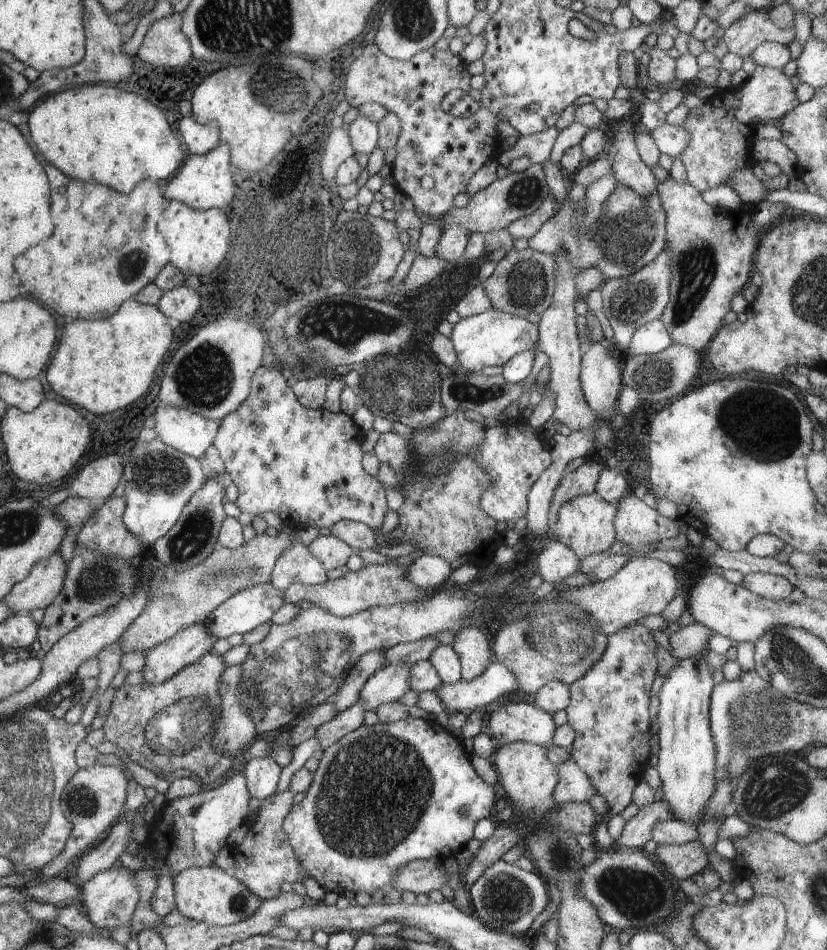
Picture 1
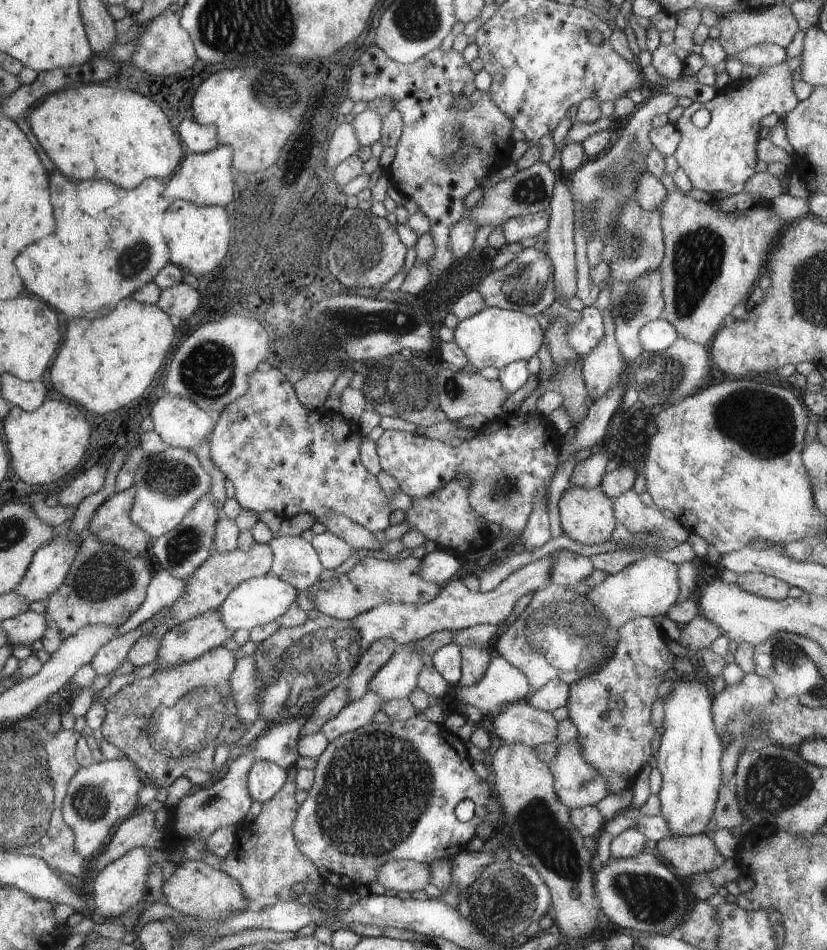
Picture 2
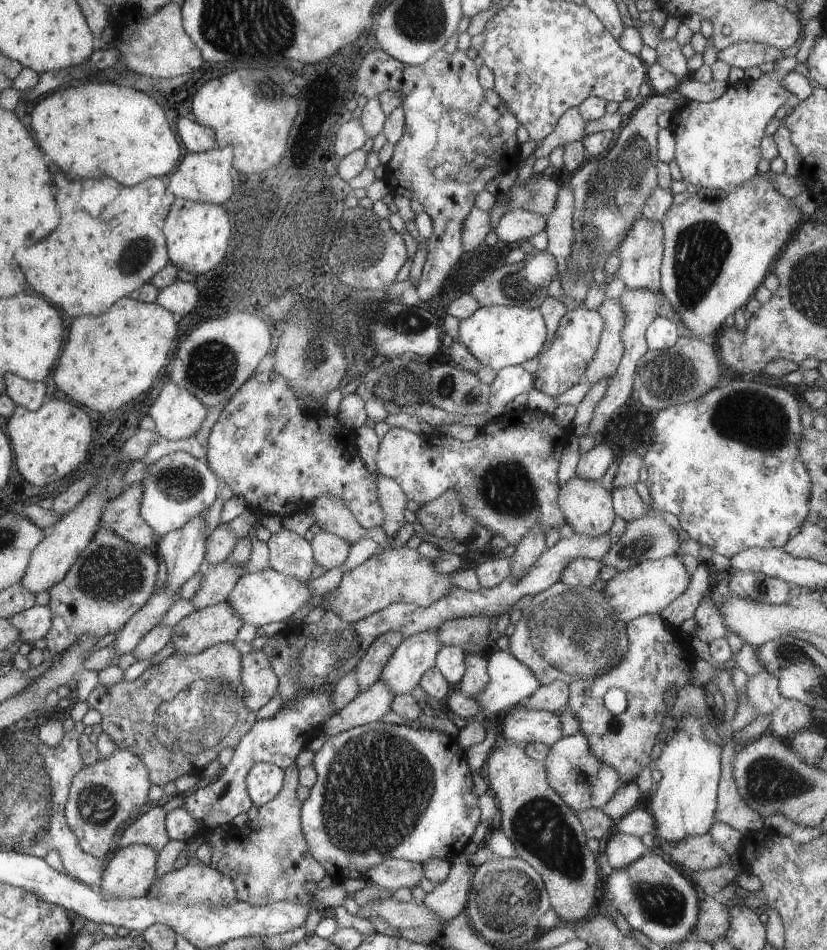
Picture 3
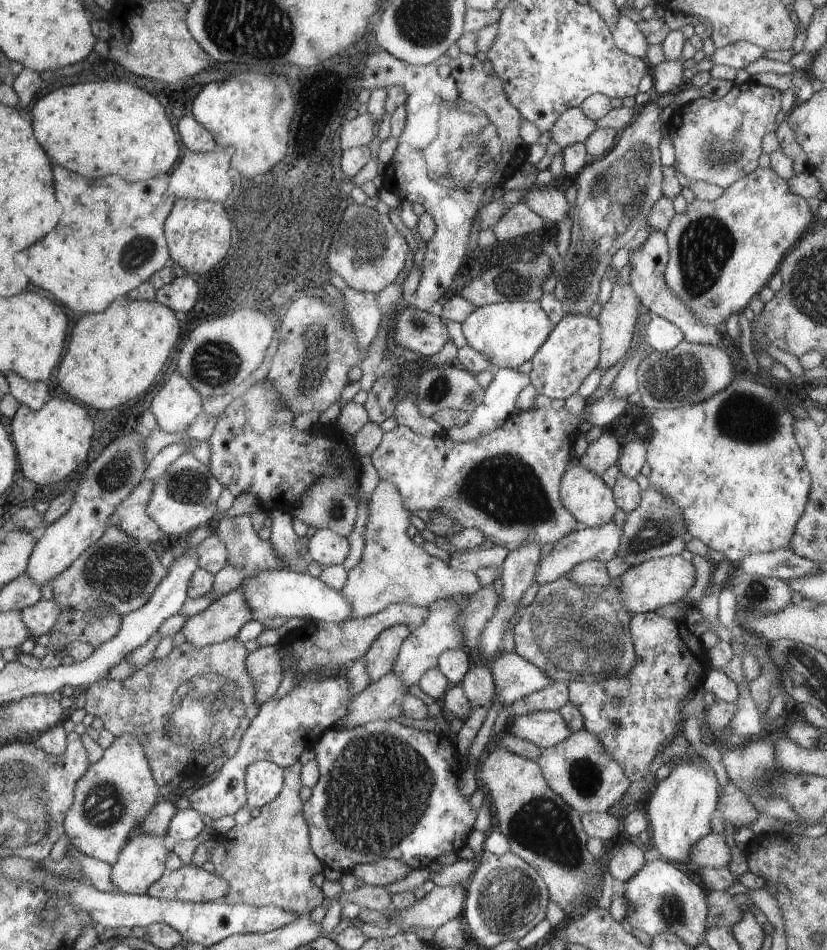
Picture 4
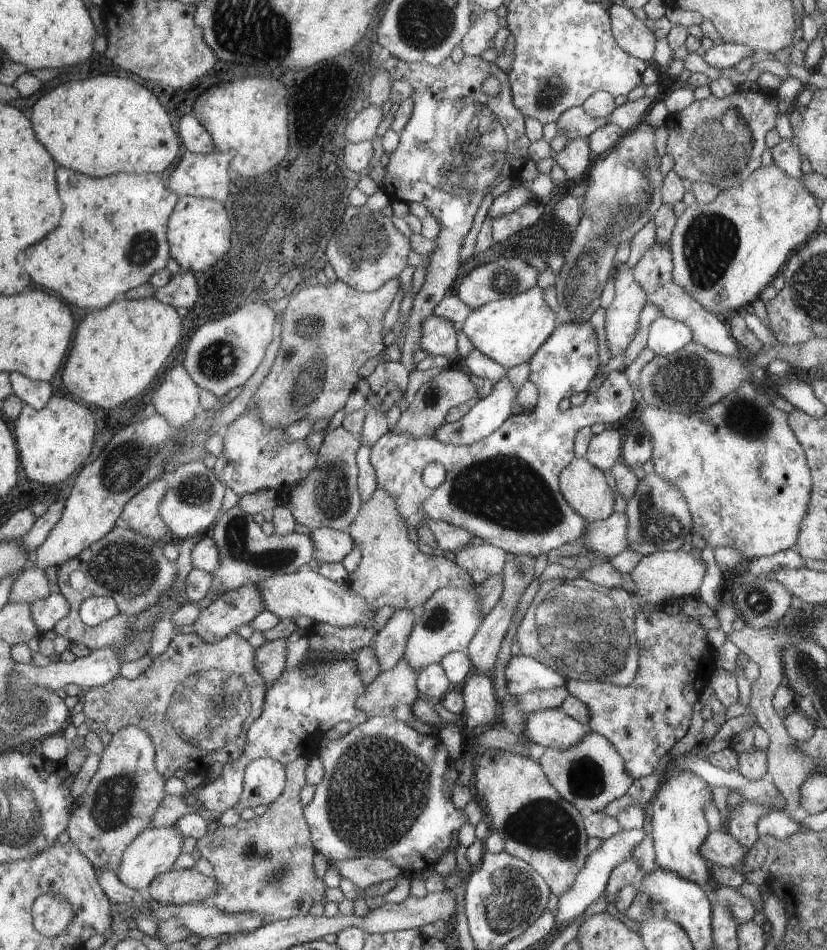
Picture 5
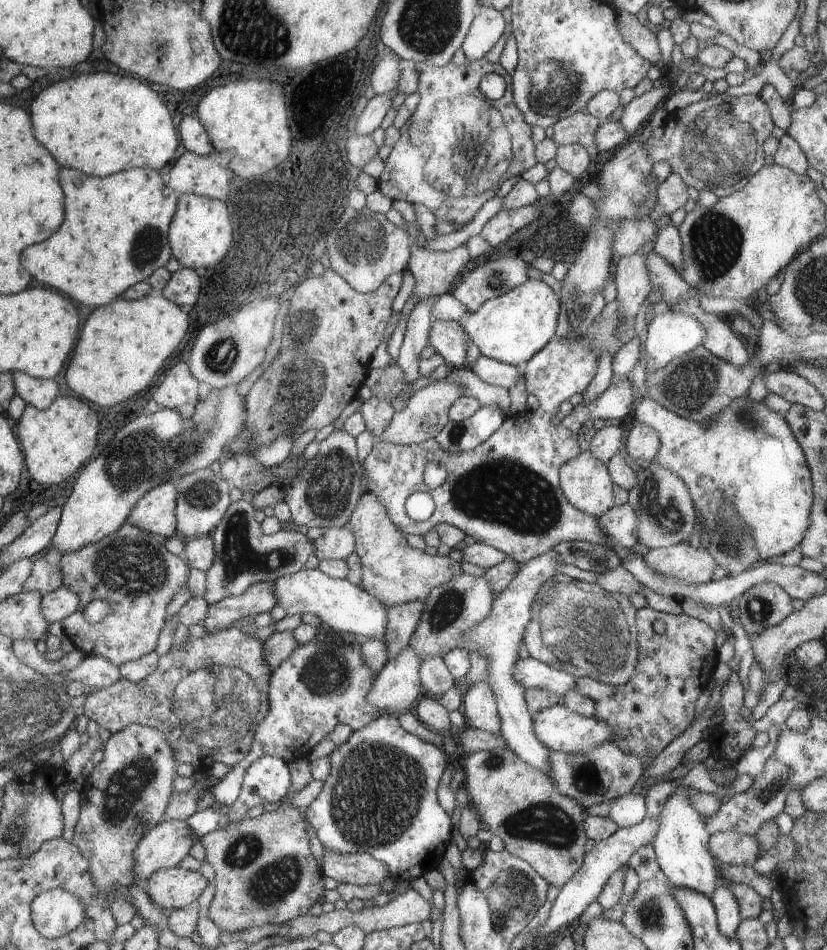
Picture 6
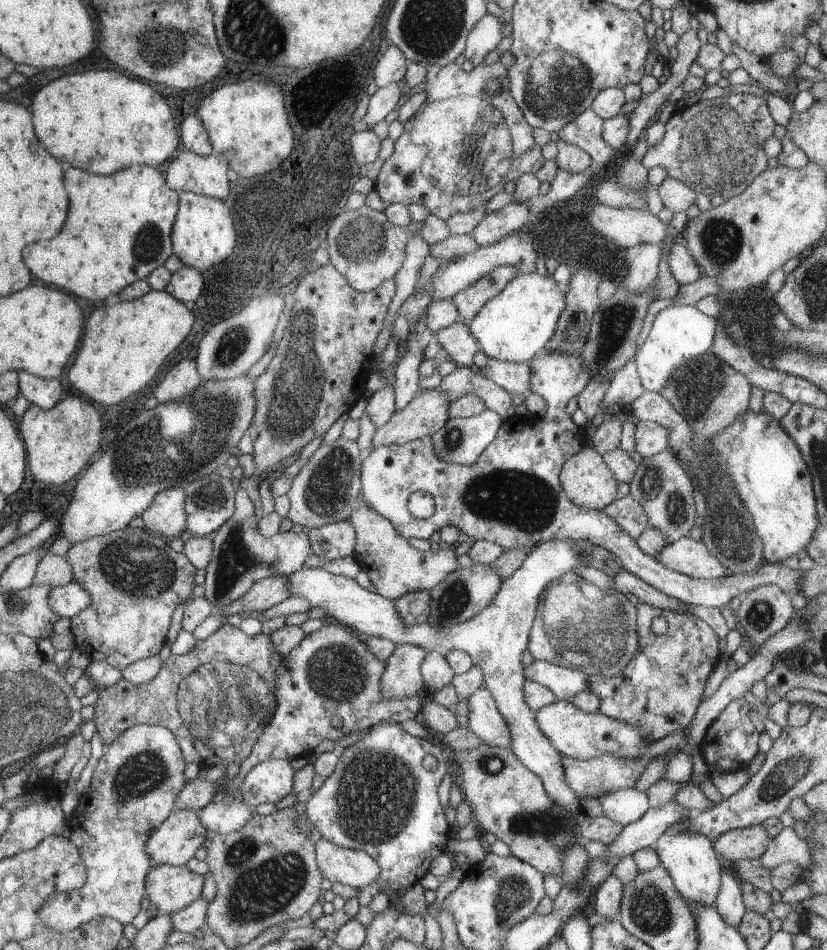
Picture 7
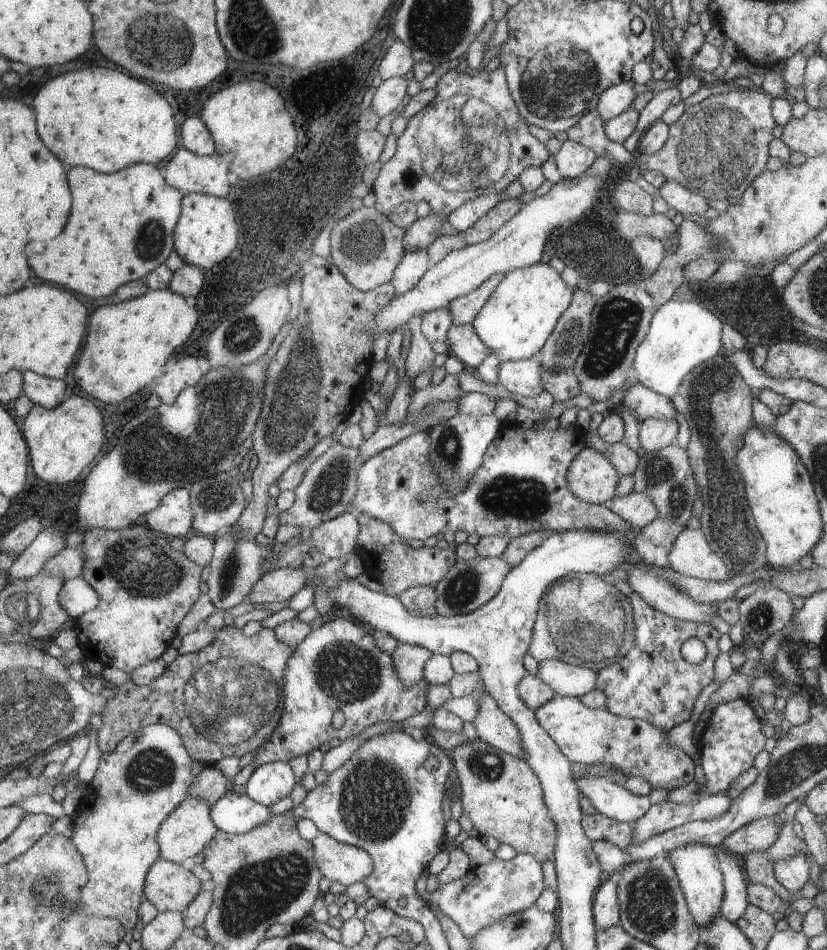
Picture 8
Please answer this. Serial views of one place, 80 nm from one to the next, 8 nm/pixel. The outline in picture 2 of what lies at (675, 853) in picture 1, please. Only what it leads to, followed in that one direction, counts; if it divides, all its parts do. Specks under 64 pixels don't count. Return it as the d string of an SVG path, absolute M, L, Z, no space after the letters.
M706 833L666 837L657 842L653 850L680 879L712 871L719 852Z

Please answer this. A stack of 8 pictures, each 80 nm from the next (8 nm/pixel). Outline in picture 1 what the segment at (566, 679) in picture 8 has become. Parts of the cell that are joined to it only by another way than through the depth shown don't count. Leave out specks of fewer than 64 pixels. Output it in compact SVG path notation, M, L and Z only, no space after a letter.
M496 662L472 680L461 678L455 683L442 684L435 693L450 714L476 712L516 690L519 690L516 675L507 666Z

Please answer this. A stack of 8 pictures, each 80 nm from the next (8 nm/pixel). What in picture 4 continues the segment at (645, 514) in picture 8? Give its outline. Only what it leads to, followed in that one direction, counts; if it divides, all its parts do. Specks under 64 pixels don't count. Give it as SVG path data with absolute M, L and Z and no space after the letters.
M612 523L602 526L602 528L581 528L578 531L568 534L566 538L562 538L556 546L553 546L552 552L546 554L542 560L538 561L534 582L540 584L548 584L556 578L564 577L564 574L570 572L574 566L588 560L599 560L600 562L609 562L616 557L616 550L620 548L620 538L622 538L623 527Z

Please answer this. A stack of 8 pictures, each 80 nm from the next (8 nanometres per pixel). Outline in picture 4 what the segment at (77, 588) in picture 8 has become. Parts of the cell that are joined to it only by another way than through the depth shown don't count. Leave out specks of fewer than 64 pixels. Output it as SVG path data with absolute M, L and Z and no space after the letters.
M51 599L49 601L38 601L31 607L21 610L23 621L30 631L30 637L37 640L40 636L48 634L54 628L59 618L59 604Z

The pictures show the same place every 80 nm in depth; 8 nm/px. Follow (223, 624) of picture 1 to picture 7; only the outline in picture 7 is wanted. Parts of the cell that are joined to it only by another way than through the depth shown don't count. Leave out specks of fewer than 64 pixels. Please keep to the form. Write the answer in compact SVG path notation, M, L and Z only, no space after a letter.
M553 539L536 544L524 558L522 566L501 582L501 588L491 605L480 610L479 614L472 616L466 622L460 624L453 622L450 628L446 626L434 628L427 621L404 624L404 618L400 618L394 600L388 600L376 592L365 590L354 579L331 574L320 567L308 568L305 565L289 577L292 595L303 596L310 602L311 607L322 608L322 612L326 614L325 621L336 620L368 637L392 640L397 646L418 646L428 652L438 652L444 657L454 650L462 650L472 658L476 666L480 666L484 674L483 687L492 694L498 711L512 734L509 750L512 750L520 762L542 780L542 786L546 794L552 798L552 802L556 802L556 806L562 806L564 814L571 818L572 838L562 856L560 880L562 886L570 886L570 888L574 886L574 890L586 882L590 860L592 860L592 856L584 848L585 840L580 832L576 832L576 822L579 822L578 818L583 815L580 810L580 798L572 792L572 788L566 782L562 768L562 754L542 734L536 722L535 712L526 704L524 698L526 676L524 676L522 657L530 642L530 632L535 622L540 594L544 594L544 586L548 586L548 582L556 581L556 578L562 578L566 573L574 573L576 568L588 567L588 544L590 548L599 547L588 540L571 539Z

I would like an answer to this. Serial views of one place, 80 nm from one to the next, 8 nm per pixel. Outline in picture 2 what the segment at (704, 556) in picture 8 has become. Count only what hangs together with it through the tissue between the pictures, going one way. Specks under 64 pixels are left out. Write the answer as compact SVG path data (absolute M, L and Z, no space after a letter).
M649 556L629 564L616 574L608 575L600 584L589 589L585 597L588 597L613 629L619 629L638 617L655 619L659 614L665 615L676 602L679 590L678 565Z

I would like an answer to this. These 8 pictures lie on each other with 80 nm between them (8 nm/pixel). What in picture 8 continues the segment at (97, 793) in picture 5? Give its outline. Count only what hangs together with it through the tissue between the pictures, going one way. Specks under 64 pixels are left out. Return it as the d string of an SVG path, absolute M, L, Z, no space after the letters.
M154 724L128 734L112 751L102 753L88 792L81 798L78 812L73 816L71 841L86 860L90 880L84 887L81 903L84 914L118 919L127 930L135 930L139 921L138 908L143 902L143 889L148 870L160 859L160 844L156 834L162 822L190 795L194 759L183 743L182 736L170 726Z

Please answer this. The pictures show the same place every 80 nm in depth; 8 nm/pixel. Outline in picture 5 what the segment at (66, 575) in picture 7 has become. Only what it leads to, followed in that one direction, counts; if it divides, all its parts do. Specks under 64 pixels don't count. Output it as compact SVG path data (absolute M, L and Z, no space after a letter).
M33 566L33 568L22 572L20 578L16 578L16 582L12 584L8 602L34 603L50 596L50 589L46 572Z

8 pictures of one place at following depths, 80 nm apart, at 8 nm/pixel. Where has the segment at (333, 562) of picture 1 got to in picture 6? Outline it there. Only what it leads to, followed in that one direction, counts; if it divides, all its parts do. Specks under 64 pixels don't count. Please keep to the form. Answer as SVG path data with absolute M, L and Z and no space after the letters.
M346 526L310 527L307 536L319 561L345 560L355 552L354 534Z

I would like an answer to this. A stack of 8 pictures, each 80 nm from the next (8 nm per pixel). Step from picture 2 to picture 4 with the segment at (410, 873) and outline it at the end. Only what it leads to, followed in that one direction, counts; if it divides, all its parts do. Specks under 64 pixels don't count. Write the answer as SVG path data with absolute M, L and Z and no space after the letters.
M380 859L373 863L356 865L350 872L364 886L391 886L412 872L411 866L398 859Z

